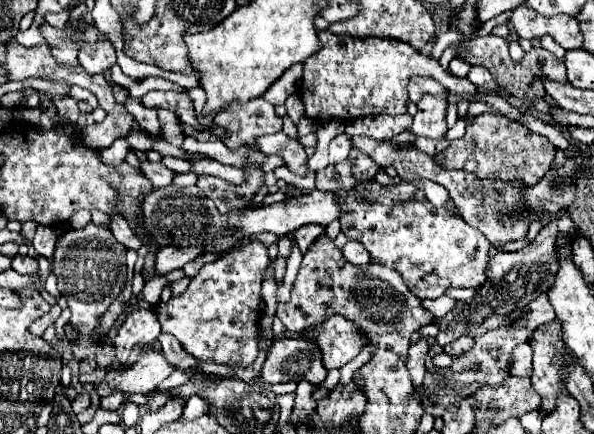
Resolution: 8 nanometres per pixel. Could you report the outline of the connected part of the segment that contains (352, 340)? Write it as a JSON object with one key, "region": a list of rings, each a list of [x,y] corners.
{"region":[[[340,315],[326,319],[326,323],[320,323],[318,327],[308,327],[302,331],[284,331],[274,335],[274,341],[278,339],[310,339],[312,343],[318,345],[322,353],[322,363],[324,367],[330,369],[340,369],[348,361],[352,361],[360,349],[364,347],[366,339],[354,331],[354,325]]]}

